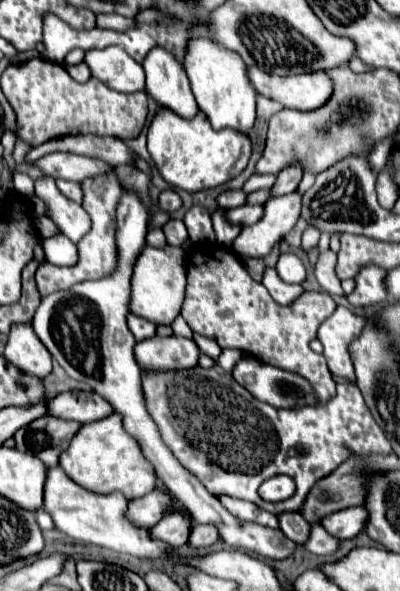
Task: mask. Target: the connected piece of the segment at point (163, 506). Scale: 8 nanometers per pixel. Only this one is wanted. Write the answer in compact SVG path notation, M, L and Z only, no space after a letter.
M154 489L154 491L148 493L146 497L140 497L140 499L130 501L128 517L130 517L132 523L150 529L150 527L154 527L170 509L172 509L172 499L170 499L170 495L166 495L164 491Z

